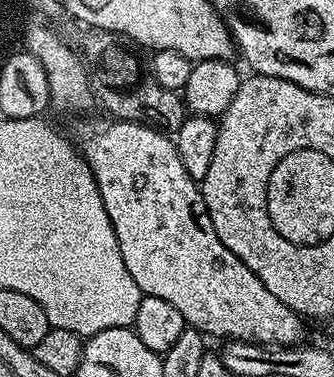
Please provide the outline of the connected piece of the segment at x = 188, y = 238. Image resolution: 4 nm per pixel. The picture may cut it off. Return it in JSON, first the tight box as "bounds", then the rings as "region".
{"bounds":[77,120,304,345],"region":[[[117,120],[107,124],[111,125],[85,122],[79,129],[77,148],[93,171],[101,191],[101,203],[105,203],[105,211],[109,211],[117,235],[117,247],[121,247],[121,259],[125,259],[125,271],[129,271],[133,283],[137,283],[140,294],[173,303],[190,328],[211,339],[223,337],[258,345],[300,344],[304,340],[304,318],[285,307],[285,303],[281,303],[277,295],[272,295],[269,287],[265,287],[265,283],[261,283],[261,279],[257,279],[257,275],[253,275],[253,271],[249,271],[249,267],[245,267],[245,263],[241,263],[241,259],[217,239],[200,182],[185,171],[174,140],[147,125]]]}

